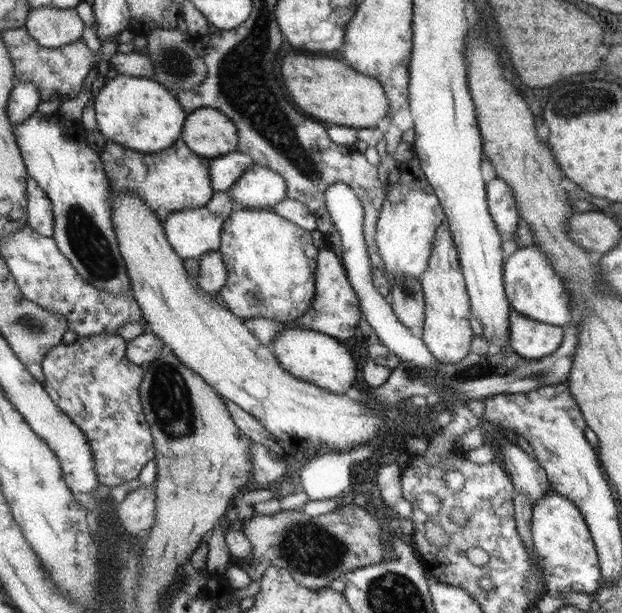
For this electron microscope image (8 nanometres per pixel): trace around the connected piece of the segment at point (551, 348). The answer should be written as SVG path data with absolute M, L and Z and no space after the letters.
M512 310L508 342L512 352L525 358L536 359L557 352L564 337L563 328L539 322Z

